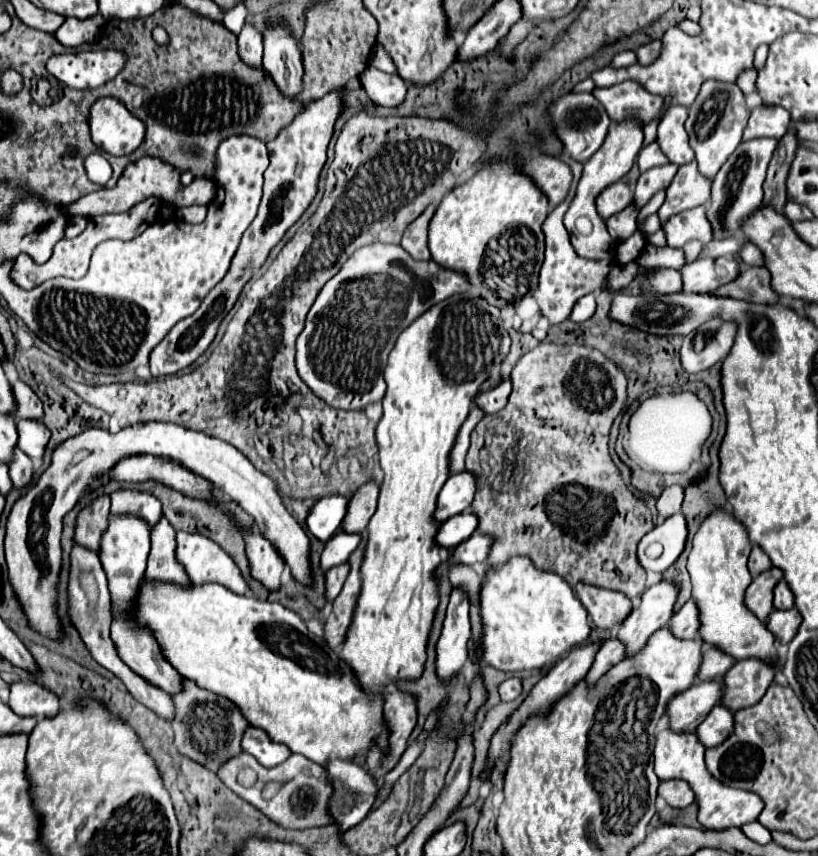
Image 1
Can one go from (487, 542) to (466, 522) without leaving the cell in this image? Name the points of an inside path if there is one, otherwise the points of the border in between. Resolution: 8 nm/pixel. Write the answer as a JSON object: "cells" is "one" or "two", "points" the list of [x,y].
{"cells":"two","points":[[451,549],[460,545],[463,541],[467,541],[476,532]]}

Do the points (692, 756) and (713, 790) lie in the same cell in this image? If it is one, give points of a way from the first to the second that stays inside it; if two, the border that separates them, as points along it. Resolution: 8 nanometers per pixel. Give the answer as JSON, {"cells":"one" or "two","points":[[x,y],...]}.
{"cells":"one","points":[[697,773]]}

